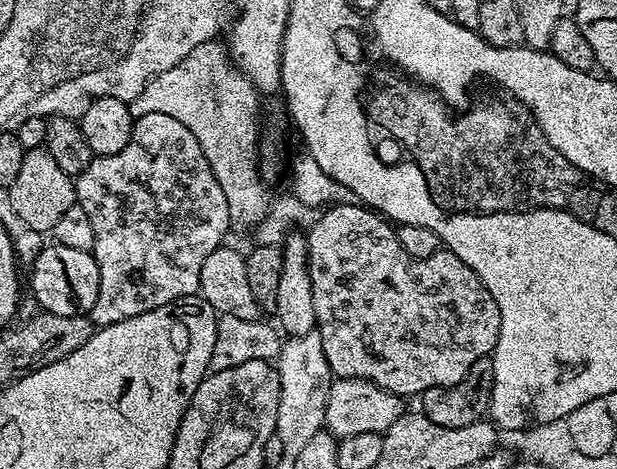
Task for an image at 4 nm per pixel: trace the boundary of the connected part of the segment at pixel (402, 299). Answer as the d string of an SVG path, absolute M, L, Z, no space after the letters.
M356 201L329 206L317 215L316 224L306 231L308 272L314 293L315 330L335 378L365 379L398 396L419 397L426 389L462 381L474 361L491 356L500 332L498 305L466 261L447 249L425 259L410 257L398 245L393 224Z

